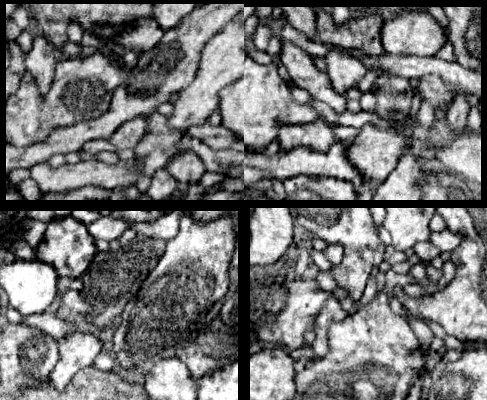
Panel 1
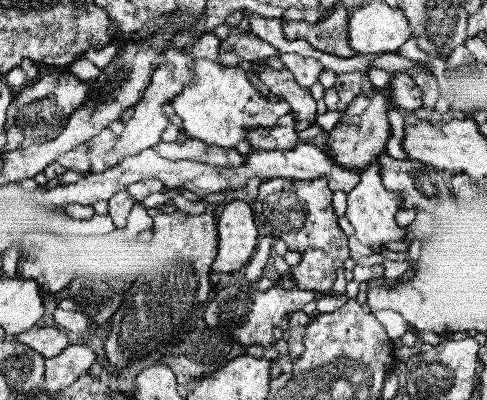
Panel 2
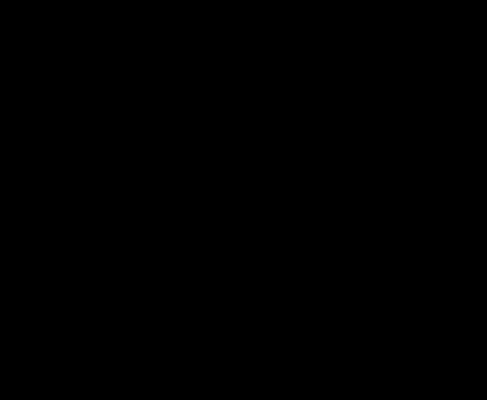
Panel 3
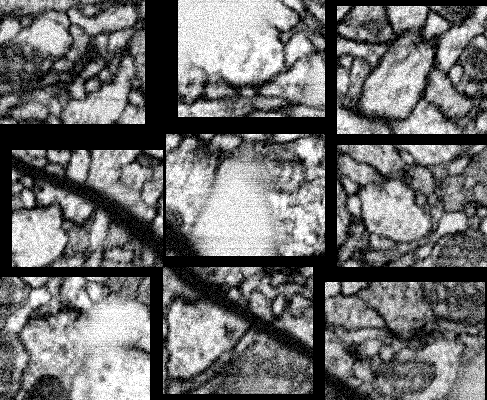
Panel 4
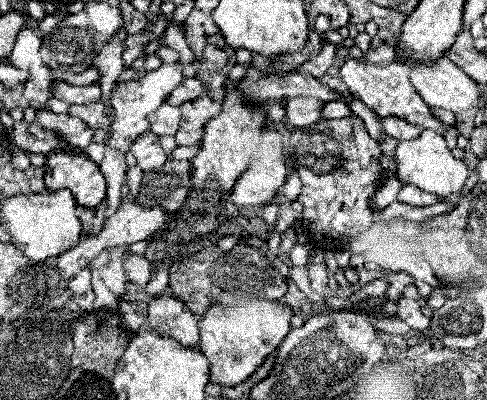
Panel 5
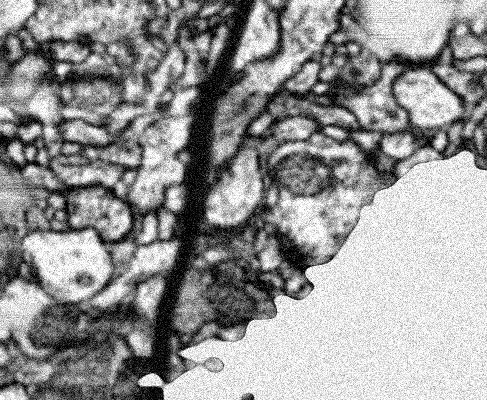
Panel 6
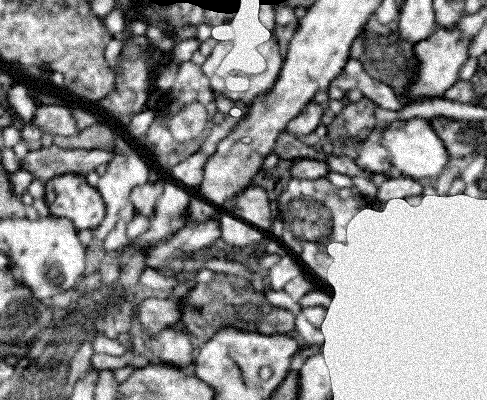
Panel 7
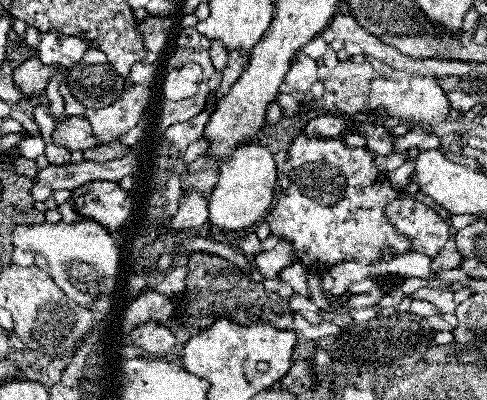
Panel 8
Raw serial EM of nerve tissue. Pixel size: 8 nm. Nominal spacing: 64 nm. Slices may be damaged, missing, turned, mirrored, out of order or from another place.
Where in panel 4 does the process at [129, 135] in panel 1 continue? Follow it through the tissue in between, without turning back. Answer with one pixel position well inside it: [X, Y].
[26, 111]

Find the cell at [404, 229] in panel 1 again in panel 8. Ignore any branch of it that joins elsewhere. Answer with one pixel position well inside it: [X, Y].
[464, 190]

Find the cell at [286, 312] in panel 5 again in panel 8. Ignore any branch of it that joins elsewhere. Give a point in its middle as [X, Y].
[241, 360]

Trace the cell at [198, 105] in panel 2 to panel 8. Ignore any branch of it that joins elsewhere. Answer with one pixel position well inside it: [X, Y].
[241, 12]

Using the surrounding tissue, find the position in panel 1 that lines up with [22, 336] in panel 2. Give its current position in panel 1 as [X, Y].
[39, 315]

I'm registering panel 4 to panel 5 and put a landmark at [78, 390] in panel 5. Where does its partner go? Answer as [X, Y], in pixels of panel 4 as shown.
[38, 399]

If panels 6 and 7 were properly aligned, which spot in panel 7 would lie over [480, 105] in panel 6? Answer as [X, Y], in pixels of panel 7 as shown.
[470, 156]

